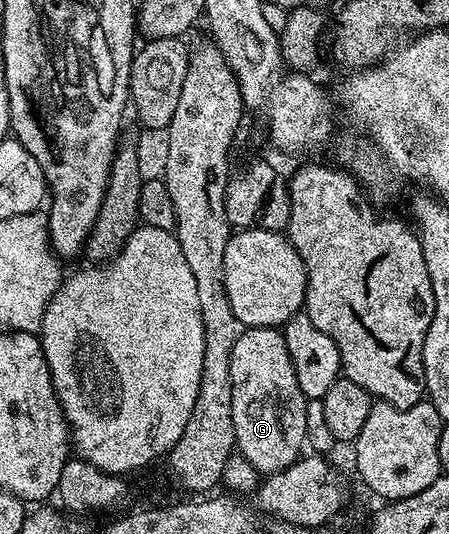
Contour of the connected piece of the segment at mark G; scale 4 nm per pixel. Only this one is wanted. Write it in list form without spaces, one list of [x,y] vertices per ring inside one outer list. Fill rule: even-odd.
[[[243,328],[239,333],[237,342],[233,346],[233,354],[229,358],[229,375],[233,378],[233,430],[235,431],[235,446],[238,455],[244,456],[255,470],[268,476],[281,469],[287,469],[296,460],[304,455],[303,443],[307,440],[307,395],[297,386],[297,374],[293,370],[293,362],[289,358],[289,346],[285,346],[285,338],[279,328]]]

